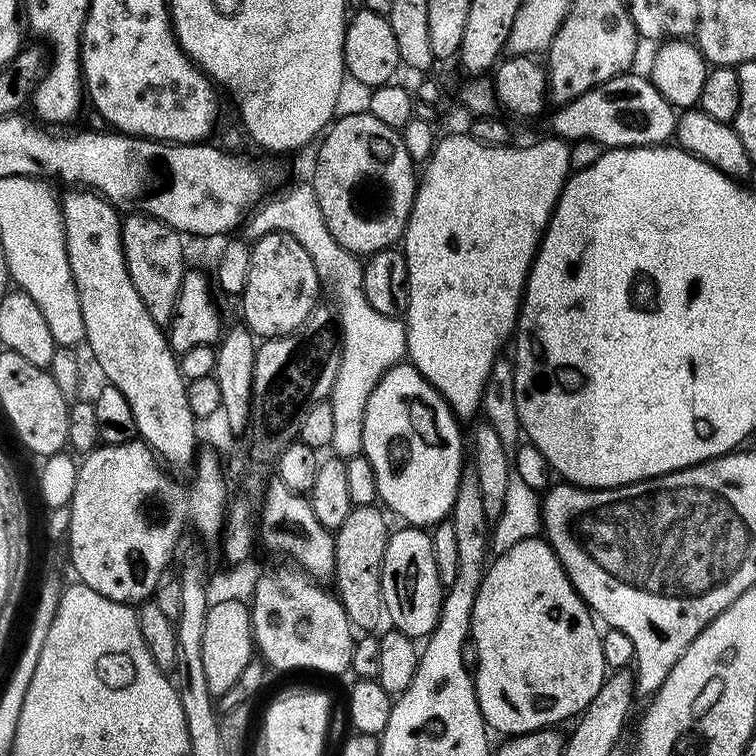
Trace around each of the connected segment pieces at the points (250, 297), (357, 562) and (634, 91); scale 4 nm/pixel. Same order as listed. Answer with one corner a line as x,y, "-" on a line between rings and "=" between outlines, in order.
267,232
251,245
249,276
246,278
243,323
257,338
291,336
321,303
322,281
314,262
302,245
288,232
=
357,504
350,510
350,514
346,514
346,522
342,522
342,526
334,532
336,541
333,568
334,583
336,582
334,592
340,605
346,610
348,621
352,623
353,629
364,634
375,633
380,619
383,621
386,616
382,598
382,558
386,554
386,542
390,535
387,519
389,520
389,517
376,504
=
632,75
610,78
569,104
559,105
552,116
551,135
565,142
593,140
608,150
667,145
676,134
677,109
658,94
647,75

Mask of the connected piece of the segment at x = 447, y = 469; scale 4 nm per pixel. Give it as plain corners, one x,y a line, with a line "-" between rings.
410,362
395,364
374,386
370,402
366,402
366,416
362,418
362,454
374,466
379,503
393,517
401,516
405,525
428,530
451,517
458,486
466,471
466,436
460,433
459,423
444,395

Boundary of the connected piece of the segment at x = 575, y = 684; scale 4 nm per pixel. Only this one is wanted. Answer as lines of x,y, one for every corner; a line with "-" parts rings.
533,538
518,542
517,545
510,547
500,556
495,557
487,565
484,577
480,583
480,589
474,602
472,611
472,627
470,629
471,639
476,640
476,668
474,664
474,683
476,686
476,701
480,707
480,713
484,715
485,725
489,729
504,732
508,736
517,736
523,732
533,732
539,728
550,728
560,726
563,720
571,721
579,717
586,706
598,694
598,690
606,679
606,665
602,658
601,633
596,632
597,621
590,611
583,598
576,595
576,587
570,582
570,578
564,572
564,567
560,565
560,559
556,557
556,552
548,545
547,539

